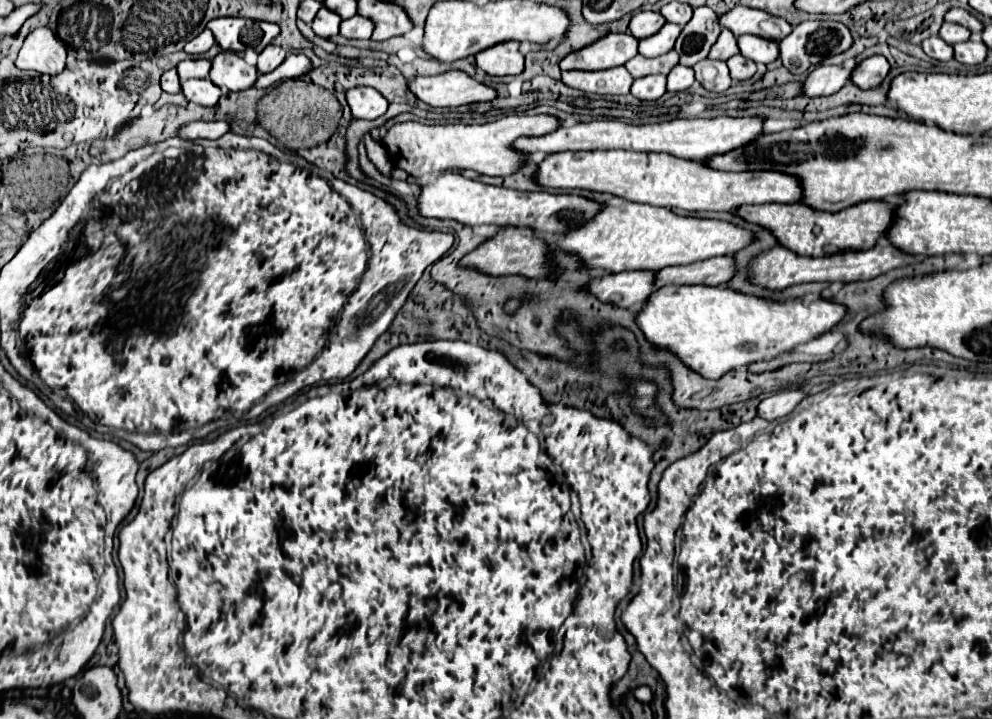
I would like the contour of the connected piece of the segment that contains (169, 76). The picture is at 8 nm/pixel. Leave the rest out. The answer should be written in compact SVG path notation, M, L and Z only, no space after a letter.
M176 68L166 70L166 72L162 74L162 90L164 90L164 92L170 92L170 94L178 94L178 92L182 92Z

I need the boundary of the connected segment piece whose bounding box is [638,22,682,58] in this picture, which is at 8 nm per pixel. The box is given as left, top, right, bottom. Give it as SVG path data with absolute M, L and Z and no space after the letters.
M666 22L658 34L650 36L650 38L644 38L640 40L640 54L646 56L646 58L656 58L656 56L662 56L666 52L670 52L674 48L674 42L676 38L680 36L682 28L678 24L670 24Z

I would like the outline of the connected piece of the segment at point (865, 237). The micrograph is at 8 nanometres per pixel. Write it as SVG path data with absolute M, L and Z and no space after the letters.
M862 202L844 212L820 212L808 208L808 204L760 204L760 206L746 206L738 208L738 214L752 224L770 228L772 234L778 238L780 246L804 256L828 256L848 250L868 250L876 246L876 242L884 236L884 232L892 224L894 210L888 202Z

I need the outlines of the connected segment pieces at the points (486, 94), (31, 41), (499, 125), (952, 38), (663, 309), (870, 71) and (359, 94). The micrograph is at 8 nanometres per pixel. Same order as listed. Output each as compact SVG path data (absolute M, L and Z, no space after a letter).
M450 70L438 76L414 78L410 90L428 106L434 108L456 108L472 102L488 102L498 94L484 82L474 80L462 70Z
M42 26L26 36L14 64L22 70L34 70L40 74L60 74L64 70L64 62L64 44L48 26Z
M514 114L490 124L404 122L392 126L388 132L382 132L382 140L394 166L406 170L412 178L422 178L428 172L448 172L454 168L476 170L488 176L510 176L528 162L528 156L524 152L512 148L514 140L521 136L544 135L544 132L554 132L556 128L560 128L558 116Z
M944 22L940 28L940 36L948 42L948 44L956 44L956 42L966 42L970 38L970 32L960 26L960 24L952 24L952 22Z
M668 284L650 296L636 322L652 344L672 350L704 378L718 380L738 366L772 360L826 334L842 322L846 310L844 304L826 298L812 300L810 304L804 304L802 298L778 302L742 294L728 286Z
M870 56L856 66L856 70L852 72L852 82L862 90L874 90L882 84L888 72L890 64L884 56Z
M360 86L346 92L352 118L356 120L376 120L388 110L388 100L374 88Z

